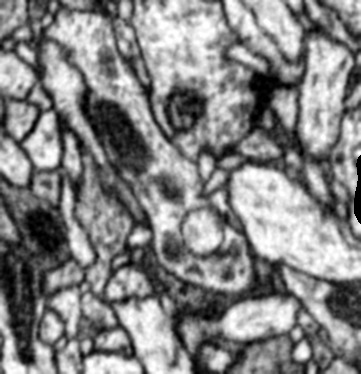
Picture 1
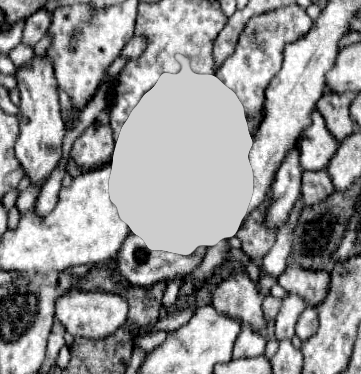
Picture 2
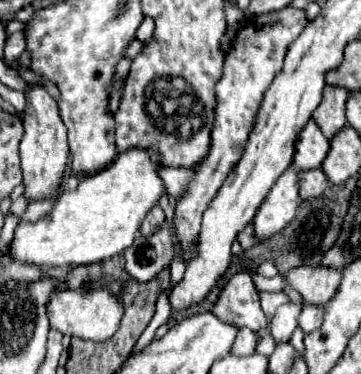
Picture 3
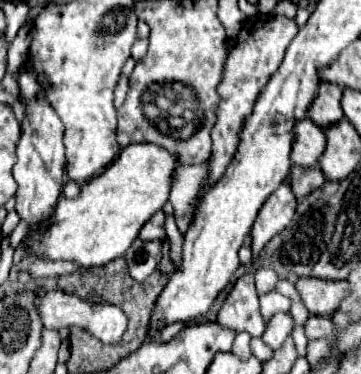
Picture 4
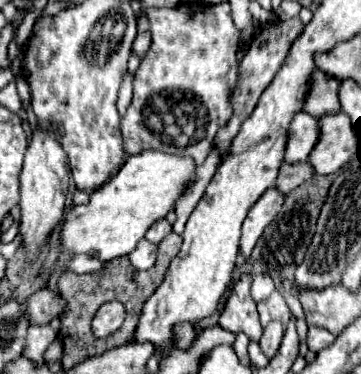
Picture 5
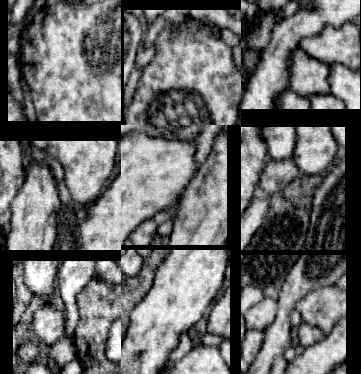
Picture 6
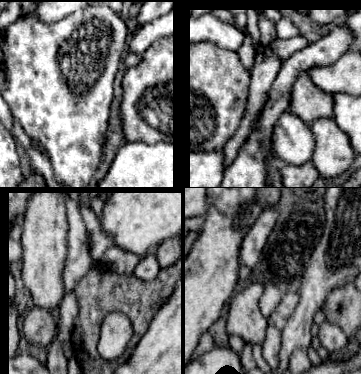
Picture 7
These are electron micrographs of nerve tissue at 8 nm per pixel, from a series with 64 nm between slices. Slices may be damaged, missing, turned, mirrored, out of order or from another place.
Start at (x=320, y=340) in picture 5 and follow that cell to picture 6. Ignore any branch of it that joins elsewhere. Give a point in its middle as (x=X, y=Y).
(x=308, y=335)

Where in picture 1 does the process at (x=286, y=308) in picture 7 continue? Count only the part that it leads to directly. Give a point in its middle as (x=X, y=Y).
(x=99, y=315)

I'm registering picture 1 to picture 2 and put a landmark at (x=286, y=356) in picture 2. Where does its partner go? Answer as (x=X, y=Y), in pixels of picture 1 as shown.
(x=71, y=356)

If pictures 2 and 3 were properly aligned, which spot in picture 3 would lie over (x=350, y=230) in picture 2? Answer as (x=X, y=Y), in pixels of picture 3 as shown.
(x=352, y=226)

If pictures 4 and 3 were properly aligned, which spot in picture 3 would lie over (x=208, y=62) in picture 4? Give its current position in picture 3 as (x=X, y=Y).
(x=210, y=60)

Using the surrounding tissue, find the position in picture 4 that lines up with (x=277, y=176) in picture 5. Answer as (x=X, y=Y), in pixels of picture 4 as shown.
(x=284, y=176)

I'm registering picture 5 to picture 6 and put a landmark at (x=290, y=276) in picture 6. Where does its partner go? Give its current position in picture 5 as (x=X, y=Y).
(x=296, y=271)

